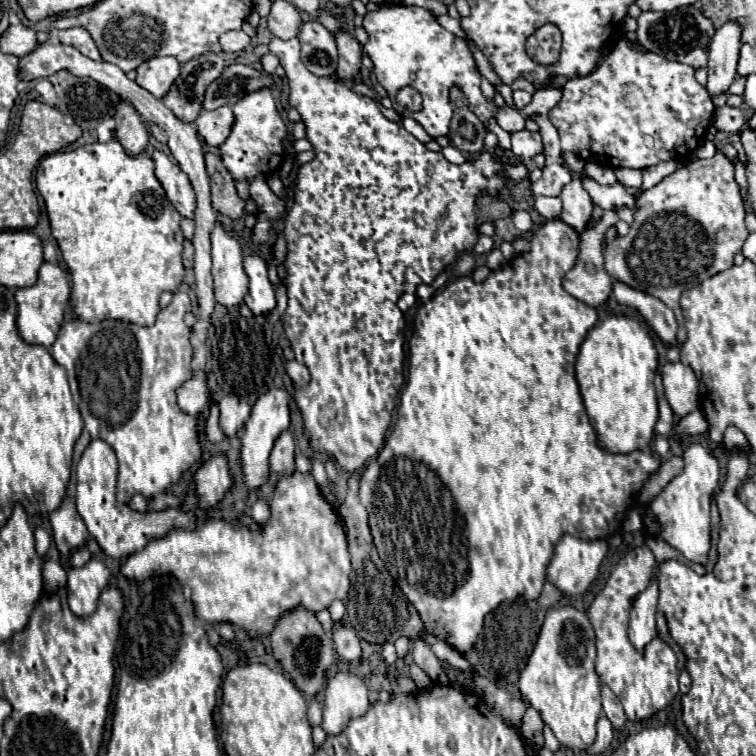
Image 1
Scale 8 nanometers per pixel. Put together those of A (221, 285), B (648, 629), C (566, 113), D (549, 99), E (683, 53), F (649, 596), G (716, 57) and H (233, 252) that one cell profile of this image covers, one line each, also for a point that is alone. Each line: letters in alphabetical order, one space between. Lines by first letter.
A H
B F
C
D
E
G

